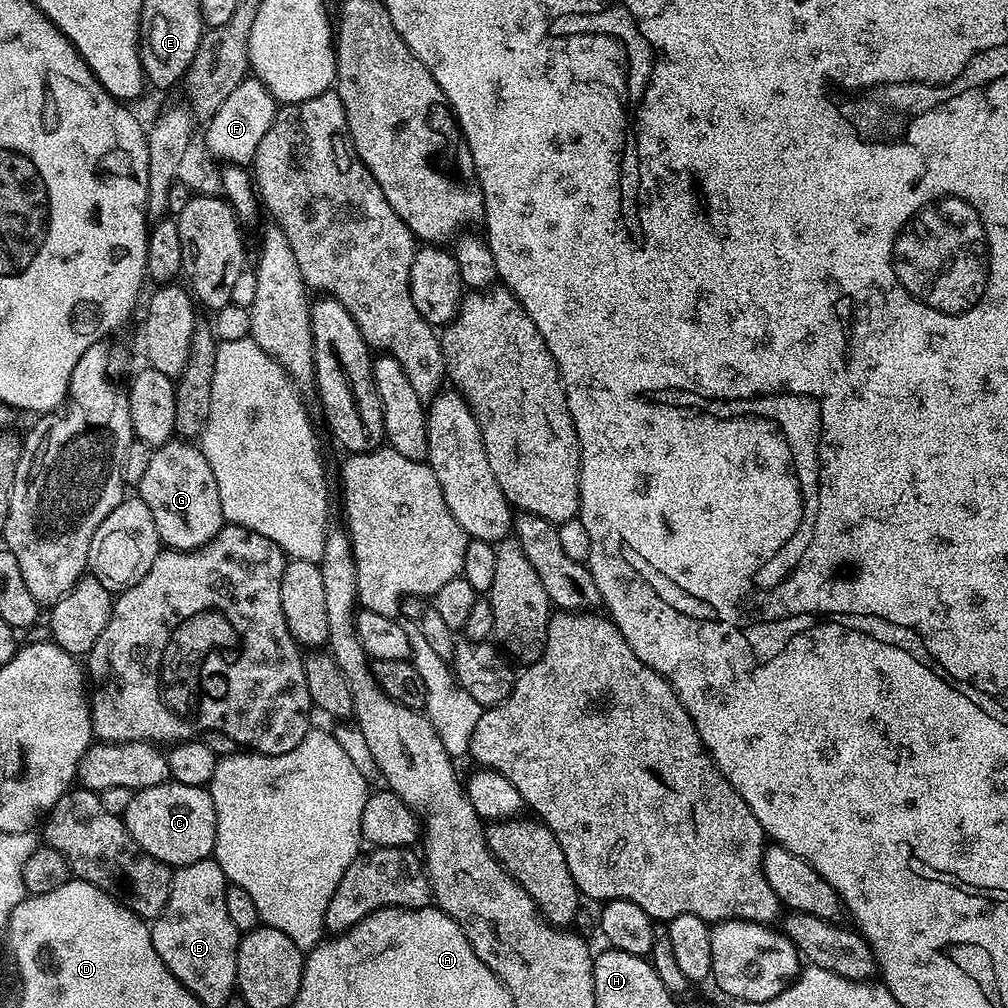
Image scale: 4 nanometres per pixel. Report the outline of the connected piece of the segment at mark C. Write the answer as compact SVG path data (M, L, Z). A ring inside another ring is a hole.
M175 782L150 786L133 791L130 806L123 814L124 825L128 833L138 842L140 849L173 869L186 866L190 862L209 859L216 851L216 811L212 796L207 787L182 786Z

